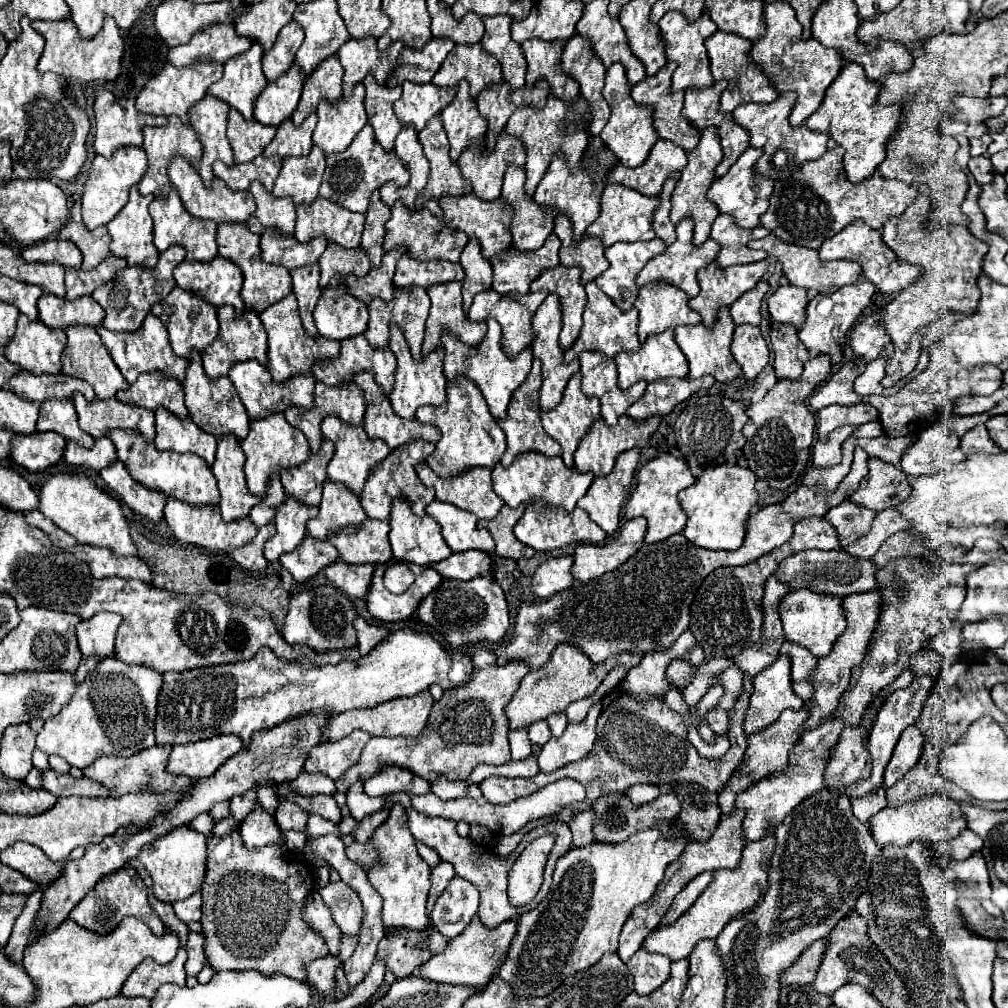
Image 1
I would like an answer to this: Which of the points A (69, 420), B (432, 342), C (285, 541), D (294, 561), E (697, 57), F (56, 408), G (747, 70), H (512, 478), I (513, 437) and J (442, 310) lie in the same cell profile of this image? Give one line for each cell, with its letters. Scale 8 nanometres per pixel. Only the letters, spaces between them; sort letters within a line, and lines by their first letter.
A F
B J
C
D
E
G
H
I

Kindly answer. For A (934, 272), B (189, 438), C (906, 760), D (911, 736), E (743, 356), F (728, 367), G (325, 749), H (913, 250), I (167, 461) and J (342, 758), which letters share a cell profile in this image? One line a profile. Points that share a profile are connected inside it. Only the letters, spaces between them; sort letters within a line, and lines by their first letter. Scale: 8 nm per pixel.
A H
B
C D
E
F
G J
I

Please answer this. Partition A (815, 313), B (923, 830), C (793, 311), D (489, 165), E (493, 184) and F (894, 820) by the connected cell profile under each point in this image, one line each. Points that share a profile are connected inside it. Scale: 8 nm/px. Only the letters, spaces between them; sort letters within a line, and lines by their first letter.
A
B F
C
D E

